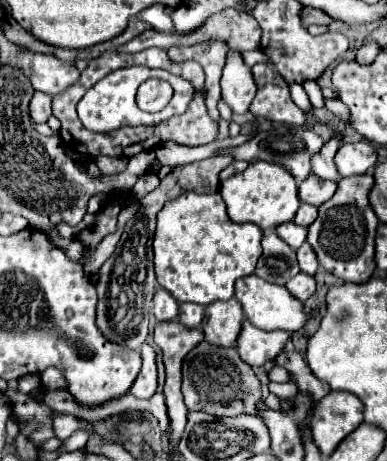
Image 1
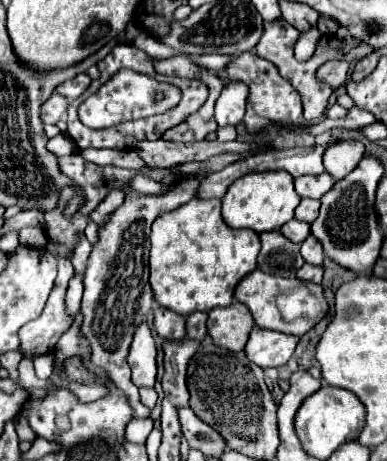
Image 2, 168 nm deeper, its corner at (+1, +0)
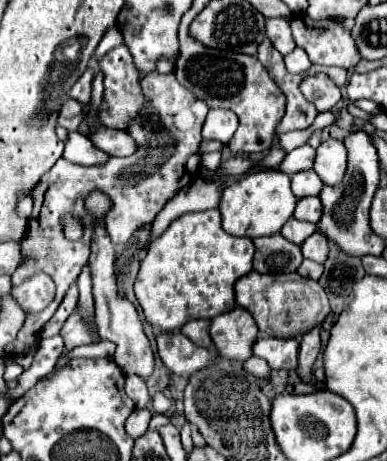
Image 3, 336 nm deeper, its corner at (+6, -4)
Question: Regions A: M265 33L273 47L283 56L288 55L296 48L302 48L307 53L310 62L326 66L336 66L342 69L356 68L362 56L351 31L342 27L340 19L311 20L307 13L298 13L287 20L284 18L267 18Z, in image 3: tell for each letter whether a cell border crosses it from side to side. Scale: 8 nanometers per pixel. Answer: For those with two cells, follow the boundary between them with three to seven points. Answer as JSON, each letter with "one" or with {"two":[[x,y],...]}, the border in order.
{"A":{"two":[[287,20],[292,38],[297,47]]}}

